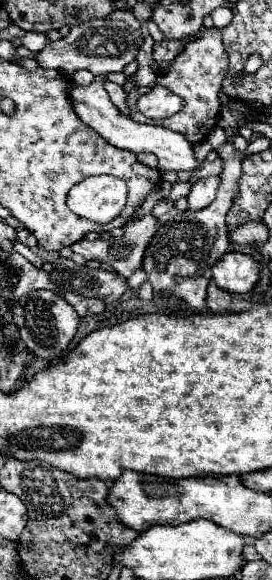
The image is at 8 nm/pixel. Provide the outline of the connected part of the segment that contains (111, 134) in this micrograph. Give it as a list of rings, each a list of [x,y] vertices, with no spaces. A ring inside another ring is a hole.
[[[95,76],[95,80],[89,86],[71,86],[69,88],[69,96],[73,100],[75,112],[77,112],[79,118],[83,118],[85,124],[89,124],[99,136],[103,136],[109,144],[113,144],[117,148],[131,150],[135,154],[153,152],[159,158],[159,170],[161,172],[197,170],[201,166],[195,158],[193,144],[189,144],[187,138],[183,138],[183,134],[171,132],[167,128],[151,126],[151,124],[139,124],[139,122],[133,122],[129,116],[117,112],[117,108],[111,102],[107,90],[103,88],[103,82],[105,82],[105,76]]]

